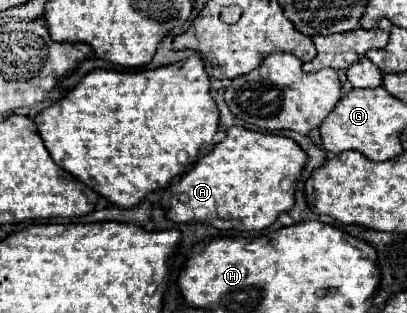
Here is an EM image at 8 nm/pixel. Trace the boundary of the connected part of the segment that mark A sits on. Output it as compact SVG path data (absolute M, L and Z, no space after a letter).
M229 128L223 142L215 144L193 170L189 170L177 184L171 184L161 198L161 208L171 222L203 222L219 230L263 230L271 226L281 212L289 212L295 204L295 186L307 164L307 152L291 138L277 134L263 134L245 128Z

